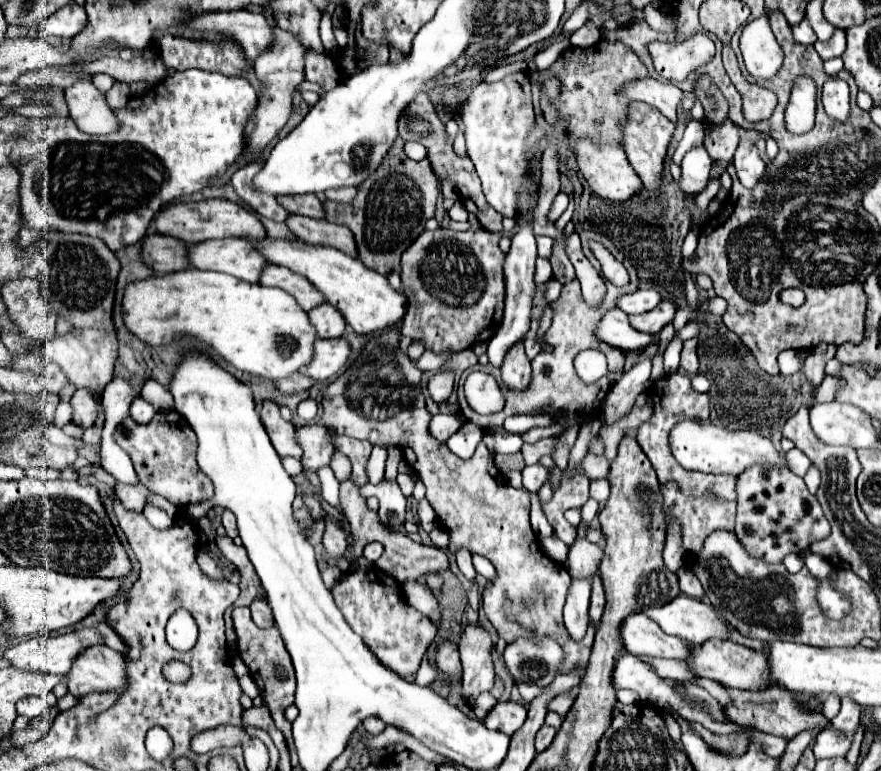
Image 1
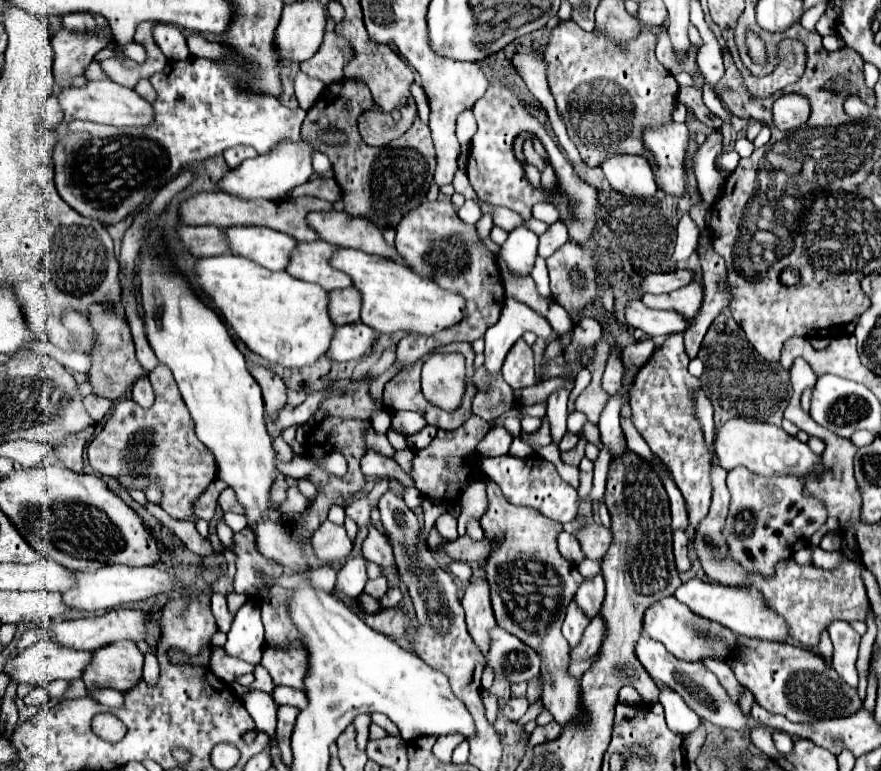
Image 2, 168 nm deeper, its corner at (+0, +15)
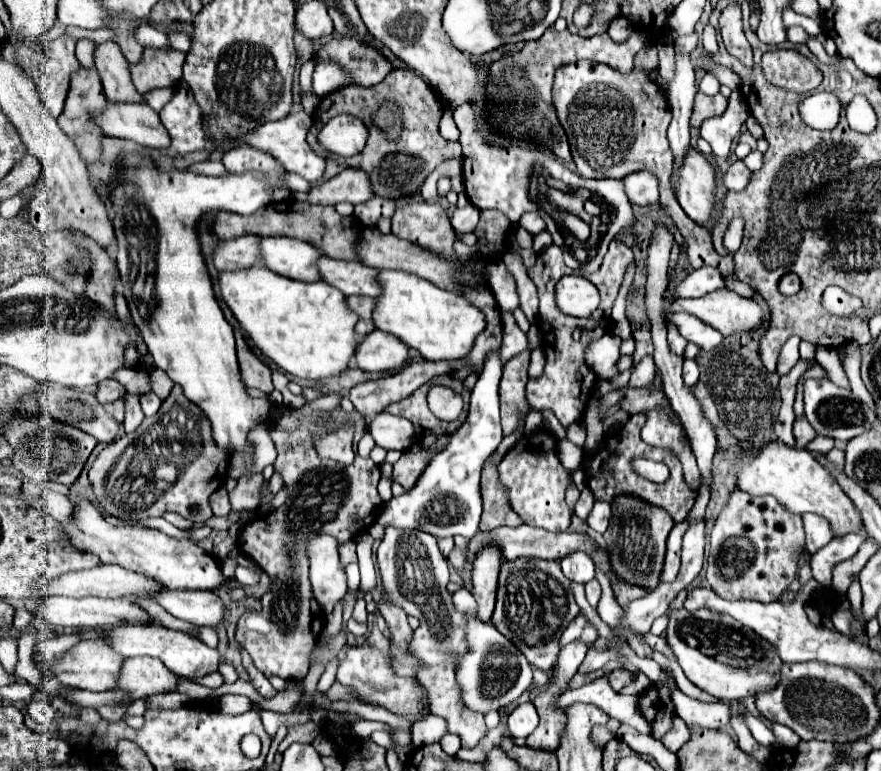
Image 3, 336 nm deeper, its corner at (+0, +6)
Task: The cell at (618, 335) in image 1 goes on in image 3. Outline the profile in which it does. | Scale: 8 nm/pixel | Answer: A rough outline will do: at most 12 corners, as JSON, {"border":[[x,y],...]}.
{"border":[[688,313],[668,319],[686,341],[712,351],[724,341],[722,333]]}

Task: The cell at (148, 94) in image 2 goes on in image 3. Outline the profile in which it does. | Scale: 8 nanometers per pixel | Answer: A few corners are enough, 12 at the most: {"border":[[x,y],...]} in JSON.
{"border":[[174,87],[146,93],[144,99],[154,111],[160,111],[174,95]]}

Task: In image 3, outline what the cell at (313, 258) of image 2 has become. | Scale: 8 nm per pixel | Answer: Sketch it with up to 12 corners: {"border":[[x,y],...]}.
{"border":[[322,257],[326,283],[346,295],[378,297],[378,269]]}

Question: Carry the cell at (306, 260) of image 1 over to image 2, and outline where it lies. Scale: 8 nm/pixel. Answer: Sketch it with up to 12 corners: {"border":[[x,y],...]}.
{"border":[[336,248],[376,332],[434,334],[464,300],[404,262]]}

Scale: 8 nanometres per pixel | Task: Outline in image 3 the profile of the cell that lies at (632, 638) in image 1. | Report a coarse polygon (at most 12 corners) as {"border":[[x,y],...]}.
{"border":[[668,611],[686,677],[724,701],[778,685],[782,659],[734,617]]}

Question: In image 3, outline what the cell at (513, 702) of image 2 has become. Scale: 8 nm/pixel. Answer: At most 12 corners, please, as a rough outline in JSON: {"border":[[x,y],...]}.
{"border":[[520,703],[508,715],[512,737],[528,737],[538,727],[532,703]]}

